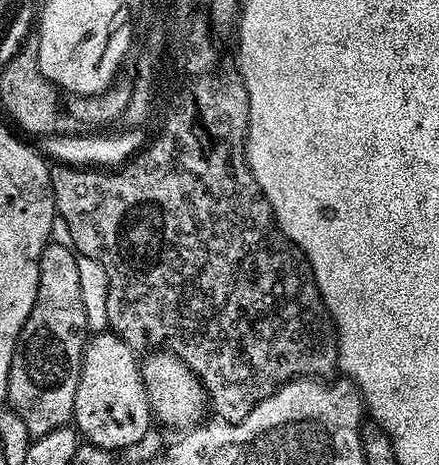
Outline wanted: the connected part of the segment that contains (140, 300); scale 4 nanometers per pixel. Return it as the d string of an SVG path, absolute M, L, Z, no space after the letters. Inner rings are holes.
M196 34L185 53L183 73L191 77L191 81L187 89L174 96L161 136L154 136L143 150L133 155L118 169L52 166L51 188L58 218L65 220L71 230L74 250L79 255L93 257L93 261L100 263L109 277L108 328L133 348L151 346L151 349L162 349L176 355L203 382L210 410L215 410L220 420L240 423L258 403L268 399L278 387L284 387L291 380L330 376L330 371L334 372L339 366L339 336L335 333L335 322L331 320L327 306L323 304L309 261L304 257L302 249L279 230L269 201L257 185L251 167L247 164L245 140L249 125L249 93L242 78L236 73L228 74L219 69L222 62L220 52L215 52L215 47L207 35Z

